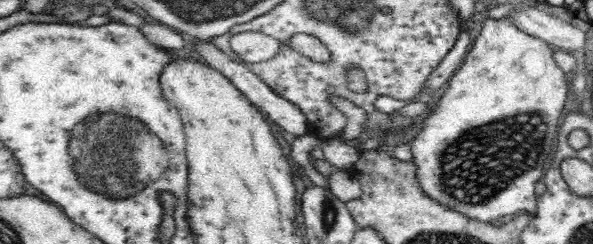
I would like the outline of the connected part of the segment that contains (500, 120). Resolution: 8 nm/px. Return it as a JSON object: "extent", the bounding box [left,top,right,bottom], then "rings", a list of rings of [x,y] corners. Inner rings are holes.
{"extent":[409,19,568,222],"rings":[[[484,19],[480,22],[482,30],[476,36],[474,45],[467,54],[464,54],[460,68],[457,68],[453,76],[449,78],[446,84],[446,90],[441,96],[435,96],[428,105],[428,110],[418,119],[422,124],[418,133],[412,137],[409,143],[412,153],[412,163],[416,165],[416,180],[422,188],[424,195],[428,194],[433,201],[448,206],[450,210],[456,210],[468,218],[480,222],[492,222],[498,220],[502,216],[510,216],[510,214],[518,214],[522,210],[534,210],[536,208],[536,194],[534,186],[536,182],[541,182],[544,172],[544,164],[552,152],[554,146],[554,138],[558,132],[558,124],[560,124],[560,116],[566,104],[566,95],[568,93],[567,73],[565,73],[558,65],[558,62],[552,58],[553,46],[546,41],[540,40],[535,36],[530,36],[524,31],[520,31],[518,27],[514,27],[512,23],[508,23],[506,19]],[[472,126],[524,126],[526,128],[472,128]]]}

